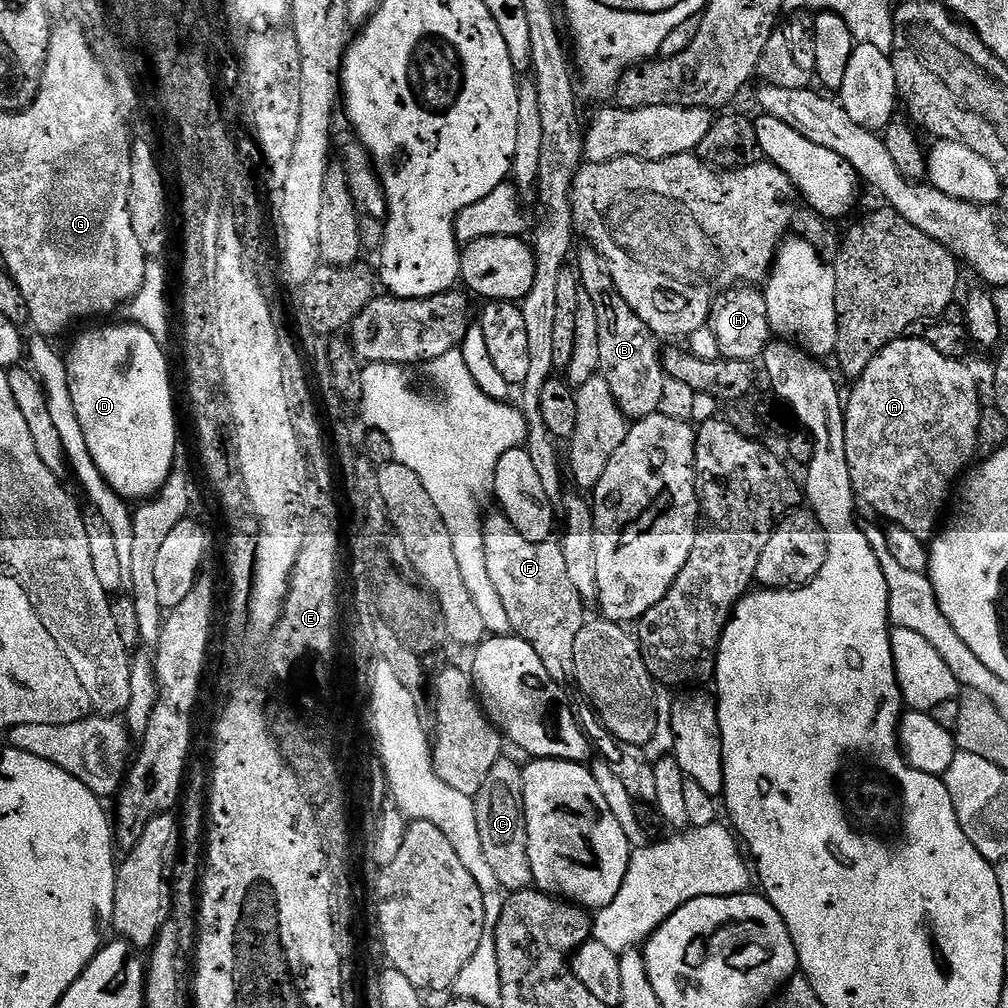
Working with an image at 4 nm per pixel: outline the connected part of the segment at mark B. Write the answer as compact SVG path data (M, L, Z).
M584 246L578 256L579 252L575 257L575 267L578 269L580 286L583 292L590 294L590 302L594 302L598 317L599 375L610 386L610 392L629 421L657 415L661 411L660 403L664 400L666 385L661 341L652 333L650 326L646 326L646 322L642 322L642 318L630 310L626 298L618 294L618 286L614 286L614 278L605 260L591 246Z

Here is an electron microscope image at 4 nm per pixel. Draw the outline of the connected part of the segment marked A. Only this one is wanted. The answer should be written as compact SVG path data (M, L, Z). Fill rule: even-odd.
M893 340L862 375L855 377L856 385L849 396L847 393L844 404L846 462L850 462L852 489L863 503L865 500L878 515L885 516L889 525L902 526L925 542L933 539L944 503L949 503L954 485L973 463L972 455L978 452L980 388L975 374L964 364L963 359L946 357L925 341Z

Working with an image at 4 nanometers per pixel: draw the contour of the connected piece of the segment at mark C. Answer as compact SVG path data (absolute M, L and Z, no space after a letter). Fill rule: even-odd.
M508 758L494 762L494 766L490 766L490 774L486 774L486 782L482 782L482 790L478 790L474 799L478 835L482 837L482 851L486 854L486 862L490 862L490 870L494 870L498 882L509 893L529 887L533 879L524 809L523 767Z

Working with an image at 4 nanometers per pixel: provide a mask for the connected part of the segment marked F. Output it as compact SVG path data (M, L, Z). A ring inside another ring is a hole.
M502 514L489 515L484 522L484 541L486 542L486 566L490 573L490 578L494 582L494 586L498 589L498 594L502 597L502 603L506 609L506 618L510 618L510 626L515 635L521 636L526 642L530 642L530 646L534 646L534 654L538 654L538 658L542 658L542 666L548 668L548 673L557 678L564 678L569 675L572 659L574 658L574 638L578 638L578 630L582 630L586 619L586 601L580 597L578 590L574 590L574 586L570 582L570 573L566 571L566 561L562 555L559 543L555 539L543 540L540 544L530 542L530 538L522 538L522 534L518 534L518 530L512 525Z

